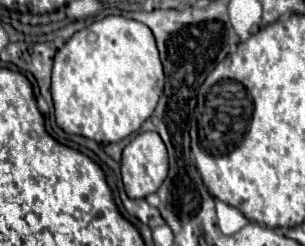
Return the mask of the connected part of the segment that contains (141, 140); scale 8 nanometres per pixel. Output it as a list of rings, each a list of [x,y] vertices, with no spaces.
[[[142,132],[130,140],[120,162],[122,184],[130,198],[156,192],[168,174],[168,152],[158,132]]]

